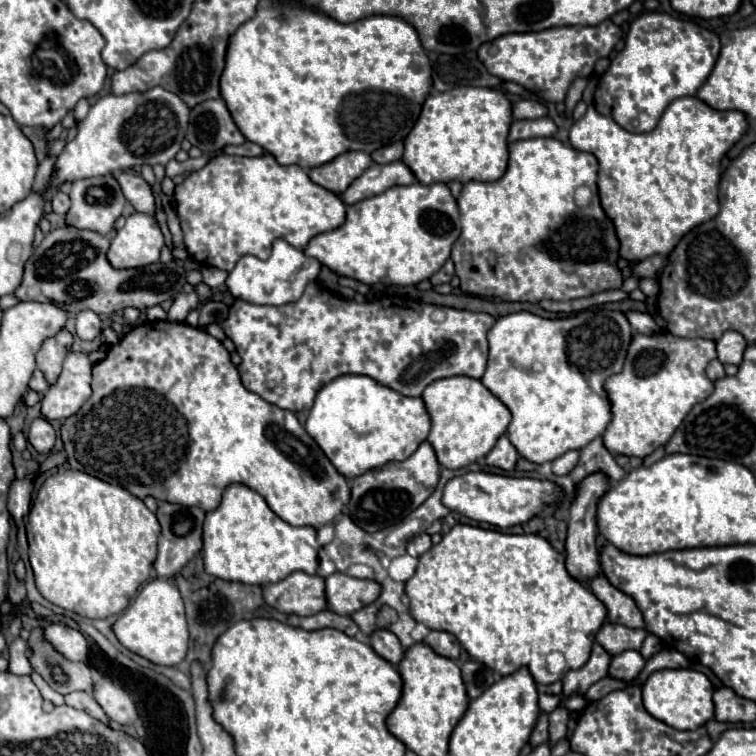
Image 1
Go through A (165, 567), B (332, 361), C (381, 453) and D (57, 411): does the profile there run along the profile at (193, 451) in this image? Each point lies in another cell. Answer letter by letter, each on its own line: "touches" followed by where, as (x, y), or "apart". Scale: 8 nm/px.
A: touches (183, 504)
B: touches (260, 395)
C: touches (325, 454)
D: touches (87, 398)

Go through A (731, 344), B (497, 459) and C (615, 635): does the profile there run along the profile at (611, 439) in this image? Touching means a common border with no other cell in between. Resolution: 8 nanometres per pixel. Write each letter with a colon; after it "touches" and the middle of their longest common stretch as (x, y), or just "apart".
A: touches (715, 349)
B: apart
C: apart

